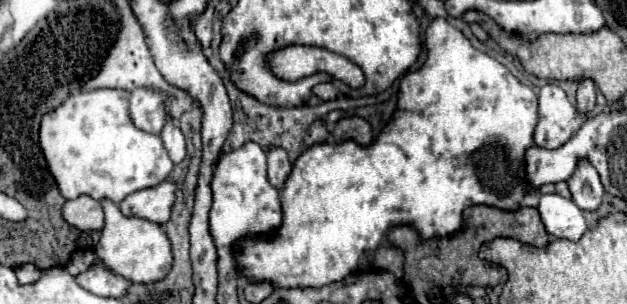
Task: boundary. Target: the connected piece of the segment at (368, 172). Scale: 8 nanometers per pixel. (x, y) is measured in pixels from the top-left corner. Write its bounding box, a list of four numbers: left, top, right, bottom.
[234,18,538,288]

